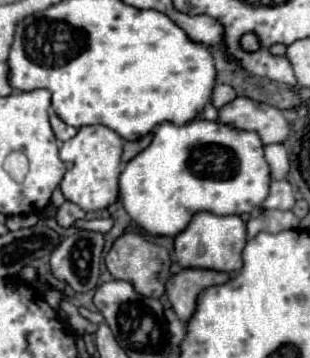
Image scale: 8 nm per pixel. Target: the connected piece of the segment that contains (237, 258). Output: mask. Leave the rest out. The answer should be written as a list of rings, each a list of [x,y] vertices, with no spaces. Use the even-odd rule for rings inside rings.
[[[198,212],[190,224],[174,238],[174,252],[182,268],[236,272],[242,268],[242,250],[246,240],[246,224],[240,216],[216,216],[212,212]]]

